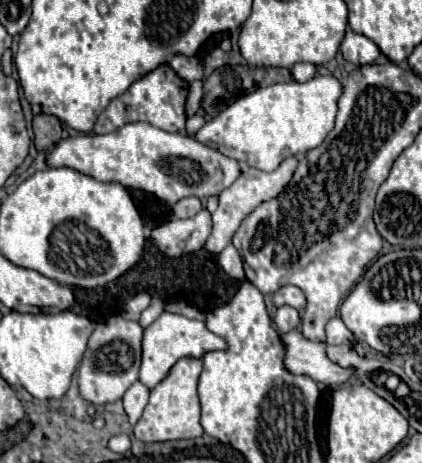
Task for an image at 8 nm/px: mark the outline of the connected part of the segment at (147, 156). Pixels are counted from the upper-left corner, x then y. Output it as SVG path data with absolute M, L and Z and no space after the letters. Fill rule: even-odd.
M130 122L110 134L76 134L58 140L46 154L48 168L68 166L102 182L118 182L126 188L140 188L166 204L186 196L208 198L220 194L240 176L240 164L196 142L188 134L170 134L146 122Z

